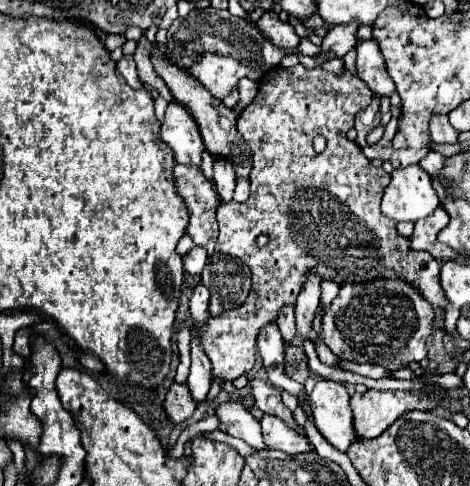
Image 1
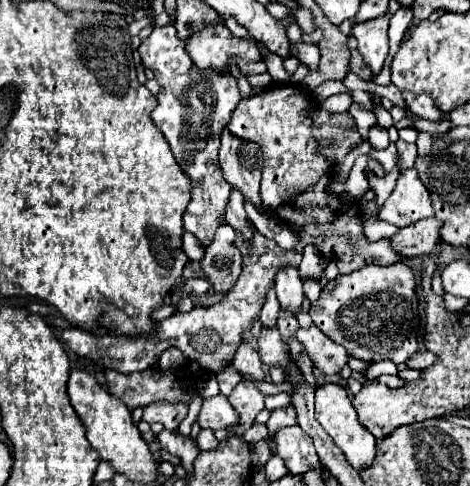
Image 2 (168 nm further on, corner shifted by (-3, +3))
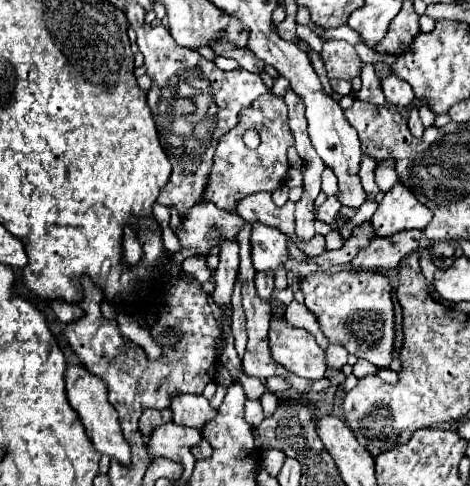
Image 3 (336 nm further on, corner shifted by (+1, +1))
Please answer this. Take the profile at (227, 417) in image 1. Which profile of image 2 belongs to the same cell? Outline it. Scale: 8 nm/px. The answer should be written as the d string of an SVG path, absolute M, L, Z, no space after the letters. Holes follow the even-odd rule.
M215 395L203 399L203 407L199 411L197 423L201 429L229 429L239 421L239 415L231 407L225 395Z

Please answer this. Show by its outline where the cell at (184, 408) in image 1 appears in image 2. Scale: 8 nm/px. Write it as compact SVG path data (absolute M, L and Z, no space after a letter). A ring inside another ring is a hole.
M153 403L149 407L145 407L143 411L143 421L147 423L161 423L165 429L175 431L179 427L179 423L187 417L187 405L183 403Z

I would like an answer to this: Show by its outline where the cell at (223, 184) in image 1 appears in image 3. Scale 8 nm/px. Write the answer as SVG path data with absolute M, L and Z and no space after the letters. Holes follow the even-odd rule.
M245 223L245 227L241 231L237 231L235 235L235 241L239 243L239 257L241 257L241 263L239 263L239 275L237 275L237 281L241 285L241 295L243 295L243 309L245 309L245 315L247 315L247 335L249 335L249 343L247 343L247 353L245 357L241 359L243 361L243 369L249 377L257 377L257 379L267 379L267 377L285 377L289 375L289 371L279 365L277 361L273 361L271 357L271 347L269 347L269 321L271 321L271 305L267 301L261 301L261 297L257 297L257 291L255 291L255 269L253 269L253 261L251 261L251 223Z

